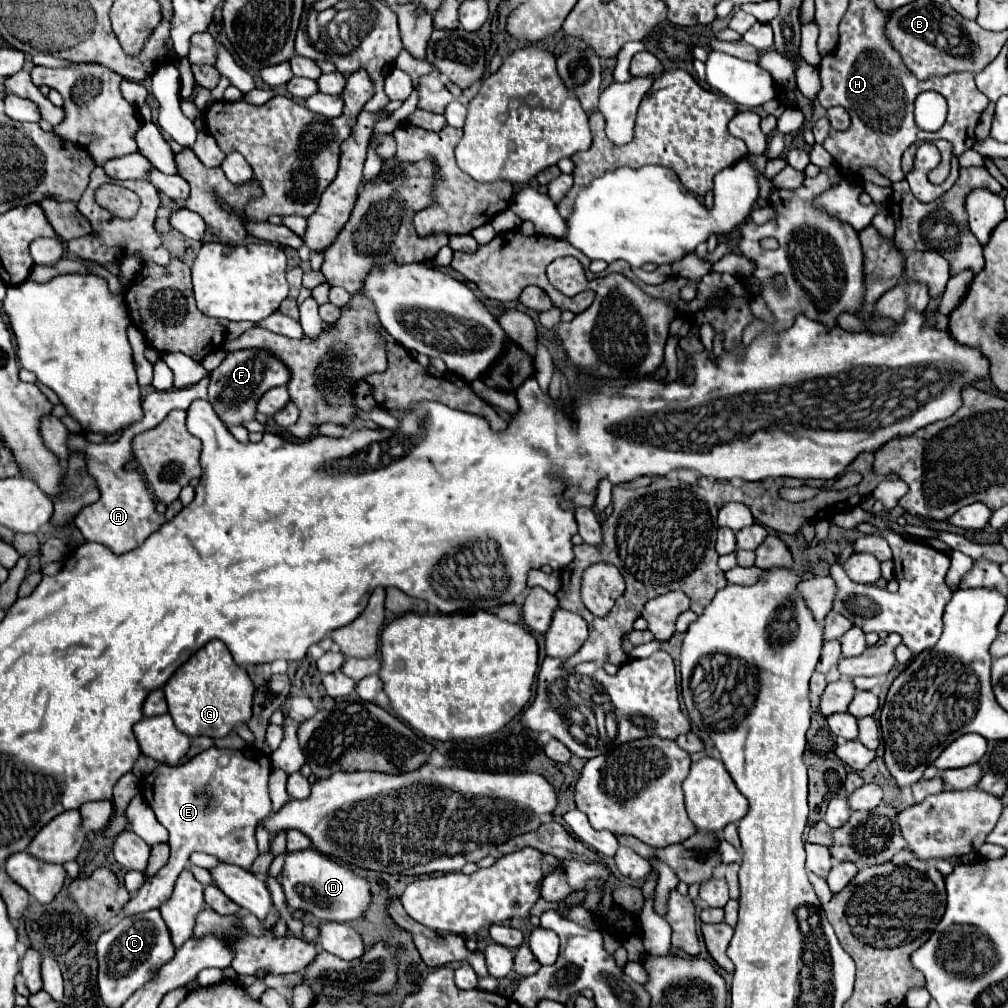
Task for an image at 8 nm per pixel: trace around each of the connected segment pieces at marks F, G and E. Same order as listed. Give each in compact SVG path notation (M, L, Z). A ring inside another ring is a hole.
M254 348L254 350L236 350L226 354L224 362L210 374L208 384L208 398L216 406L218 416L224 424L242 424L246 420L252 420L256 414L256 402L262 398L262 394L270 388L284 386L290 382L288 366L276 358L270 350Z
M210 640L172 674L172 678L164 684L164 692L158 688L148 694L142 710L144 716L170 712L176 728L188 736L224 738L238 724L248 722L248 718L252 716L252 696L254 684L248 678L246 670L232 660L232 654L228 652L224 642Z
M246 746L242 750L208 748L182 766L162 764L148 776L144 776L140 780L140 794L144 796L148 806L154 810L158 822L170 832L170 860L164 868L160 868L160 872L156 876L146 878L146 882L142 884L138 894L132 896L130 902L122 908L122 914L128 916L128 914L138 914L138 912L146 912L152 908L160 908L170 898L174 882L176 882L178 874L186 868L188 856L192 852L206 852L210 856L216 856L220 862L236 864L244 870L250 870L252 862L258 856L258 846L256 846L256 836L254 836L256 824L262 818L268 818L270 808L272 808L270 796L268 796L270 772L272 772L270 758L254 746Z

